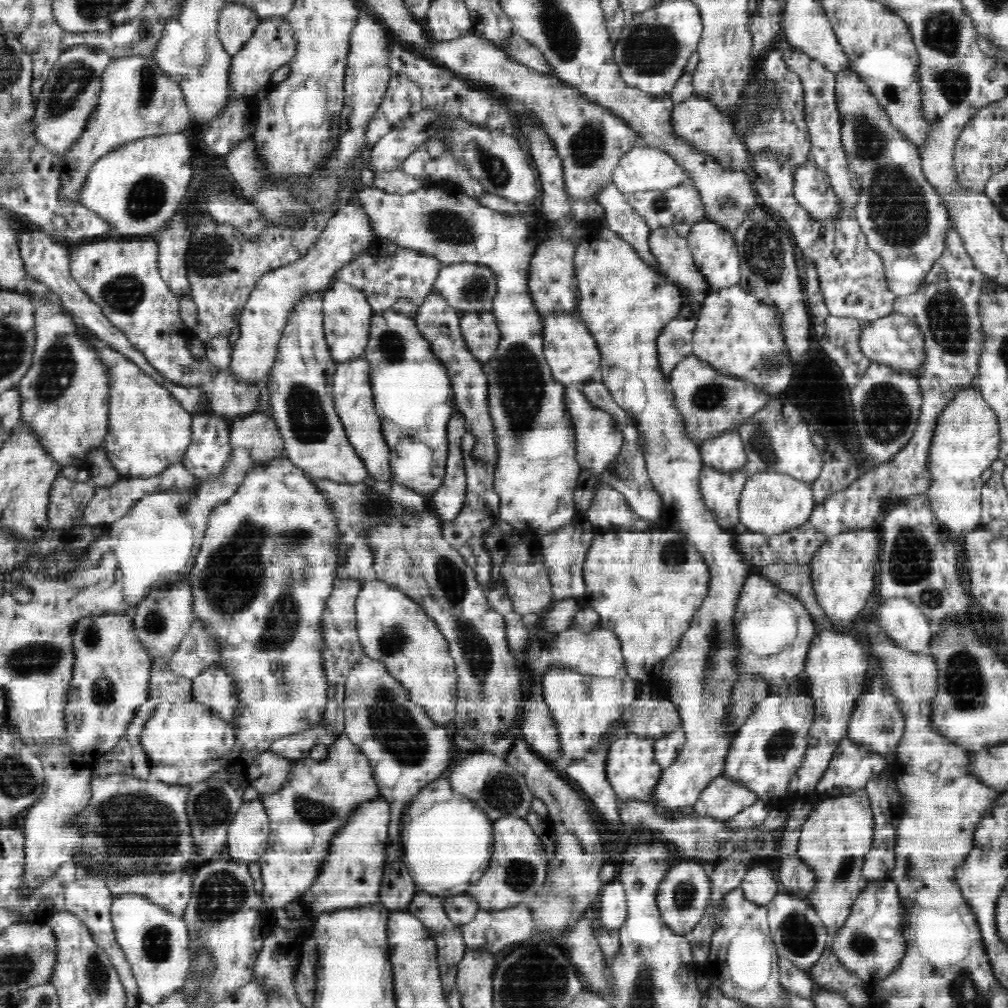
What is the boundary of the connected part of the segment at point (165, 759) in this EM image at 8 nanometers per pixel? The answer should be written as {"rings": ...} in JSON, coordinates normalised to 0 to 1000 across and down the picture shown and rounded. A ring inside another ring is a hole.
{"rings":[[[188,694],[185,697],[156,698],[151,706],[151,712],[141,724],[139,734],[141,734],[143,746],[150,755],[148,766],[153,768],[155,774],[167,776],[169,779],[189,780],[191,777],[204,774],[213,766],[224,764],[228,758],[227,748],[233,740],[234,731],[232,722],[214,710],[207,700]]]}

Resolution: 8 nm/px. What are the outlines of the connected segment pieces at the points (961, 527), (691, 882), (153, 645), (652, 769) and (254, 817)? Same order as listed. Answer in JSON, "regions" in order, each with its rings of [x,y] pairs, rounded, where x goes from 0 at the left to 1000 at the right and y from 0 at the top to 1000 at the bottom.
{"regions":[[[[968,378],[953,385],[948,394],[942,397],[938,405],[931,412],[923,439],[923,450],[921,450],[920,461],[924,479],[918,490],[920,490],[920,494],[923,494],[924,506],[927,506],[928,513],[932,515],[932,519],[938,523],[944,534],[955,534],[961,528],[974,523],[973,486],[977,478],[972,472],[978,464],[983,463],[988,455],[991,455],[992,439],[990,414],[974,394]]],[[[675,853],[671,859],[667,859],[663,863],[661,870],[654,877],[654,886],[651,888],[652,898],[658,914],[669,926],[680,929],[696,913],[700,899],[704,897],[705,873],[703,864],[693,854]]],[[[179,577],[167,585],[155,585],[147,589],[139,599],[137,607],[133,607],[133,623],[143,639],[143,644],[147,645],[149,653],[171,650],[183,635],[188,625],[190,618],[194,615],[190,601],[190,582],[187,577]]],[[[623,727],[613,730],[604,738],[599,764],[616,798],[635,795],[651,799],[650,786],[658,764],[650,753],[649,736],[651,736],[649,731]]],[[[256,794],[242,795],[225,823],[226,849],[238,855],[254,855],[262,847],[268,829],[268,814]]]]}

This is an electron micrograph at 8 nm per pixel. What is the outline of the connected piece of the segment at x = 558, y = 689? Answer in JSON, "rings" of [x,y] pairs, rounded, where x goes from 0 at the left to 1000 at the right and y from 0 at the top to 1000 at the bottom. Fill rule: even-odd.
{"rings":[[[564,663],[544,665],[544,669],[538,671],[538,681],[540,696],[546,701],[557,738],[554,750],[543,755],[556,767],[567,756],[577,754],[605,724],[607,717],[619,712],[636,688],[635,678],[620,670],[587,672]]]}

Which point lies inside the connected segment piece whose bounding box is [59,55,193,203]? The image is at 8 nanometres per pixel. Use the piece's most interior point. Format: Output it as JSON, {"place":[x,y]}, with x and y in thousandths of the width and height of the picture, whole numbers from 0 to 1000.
{"place":[136,98]}

